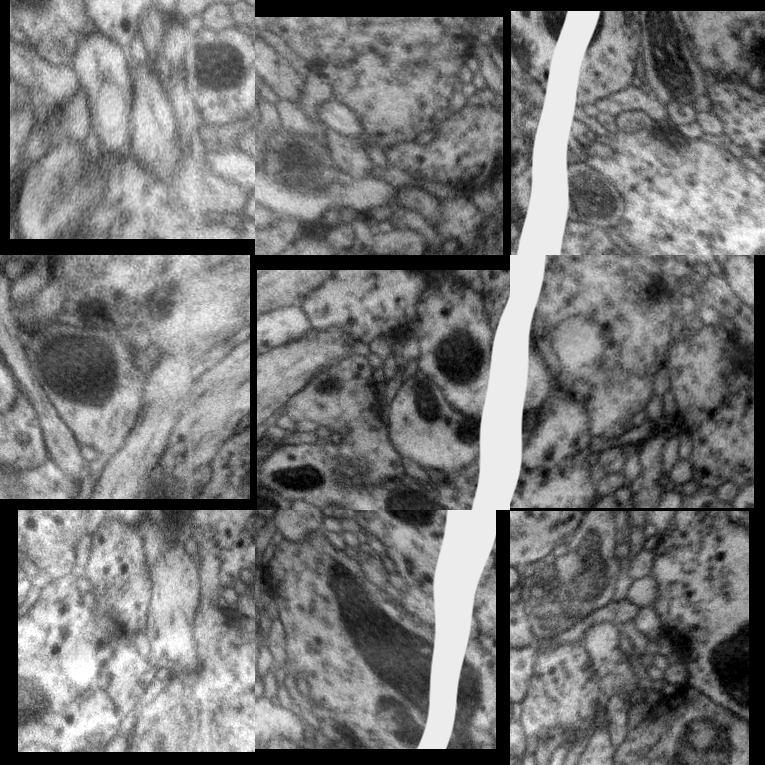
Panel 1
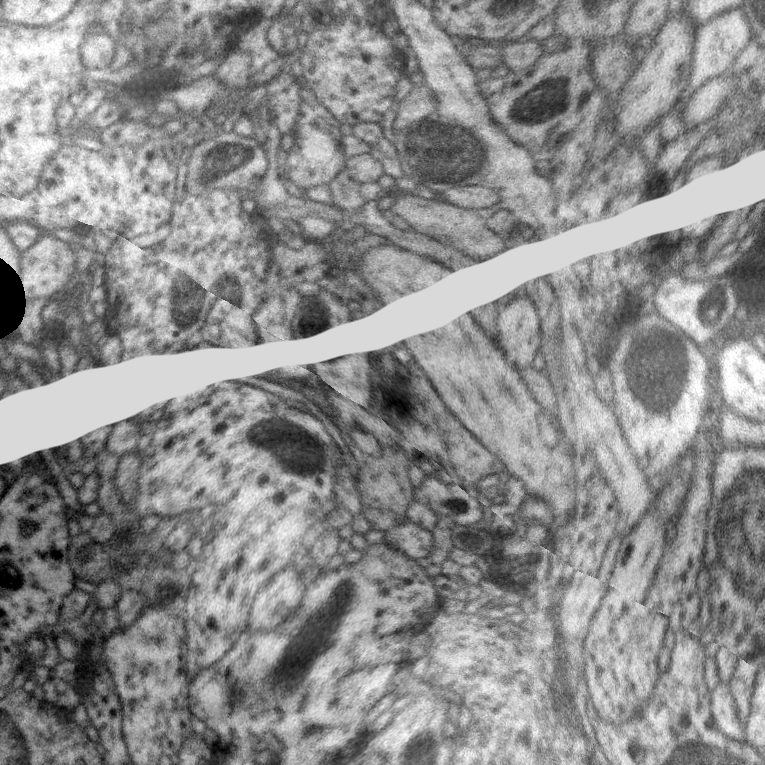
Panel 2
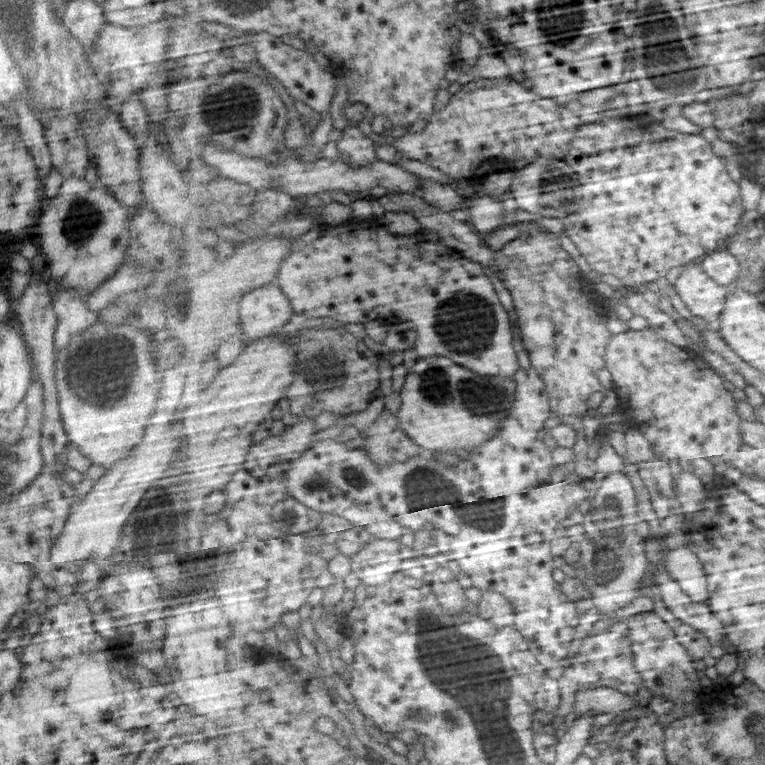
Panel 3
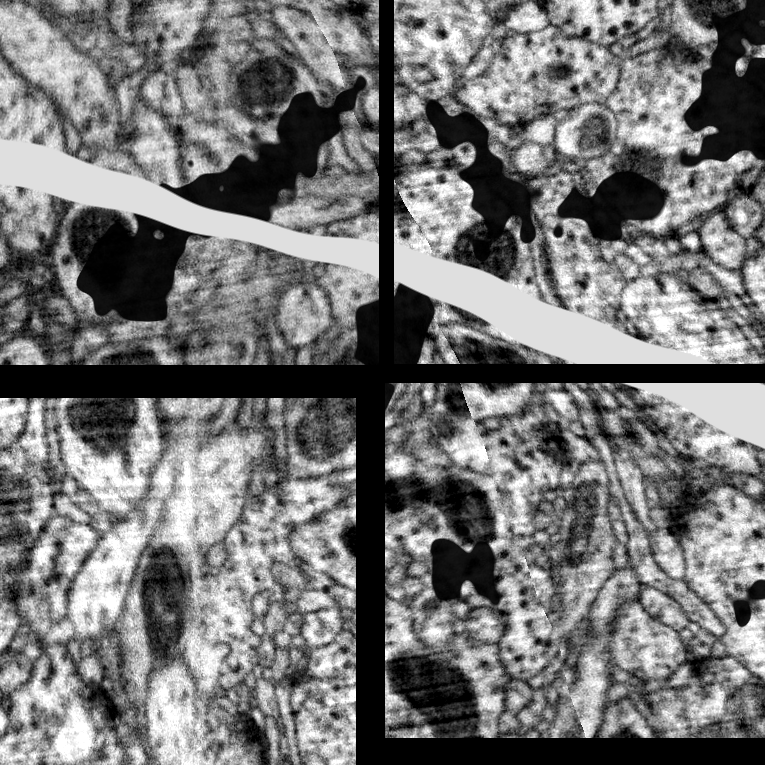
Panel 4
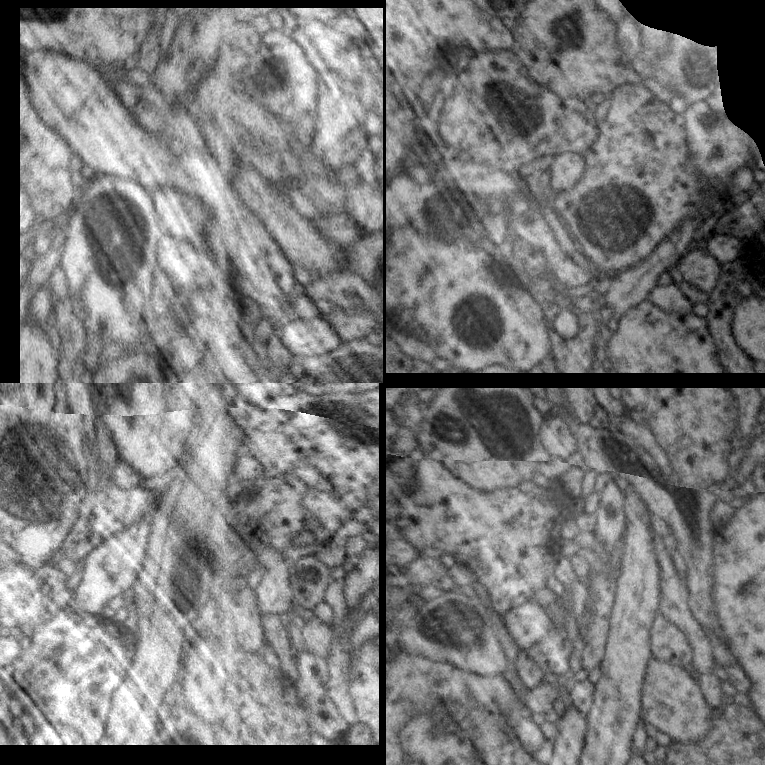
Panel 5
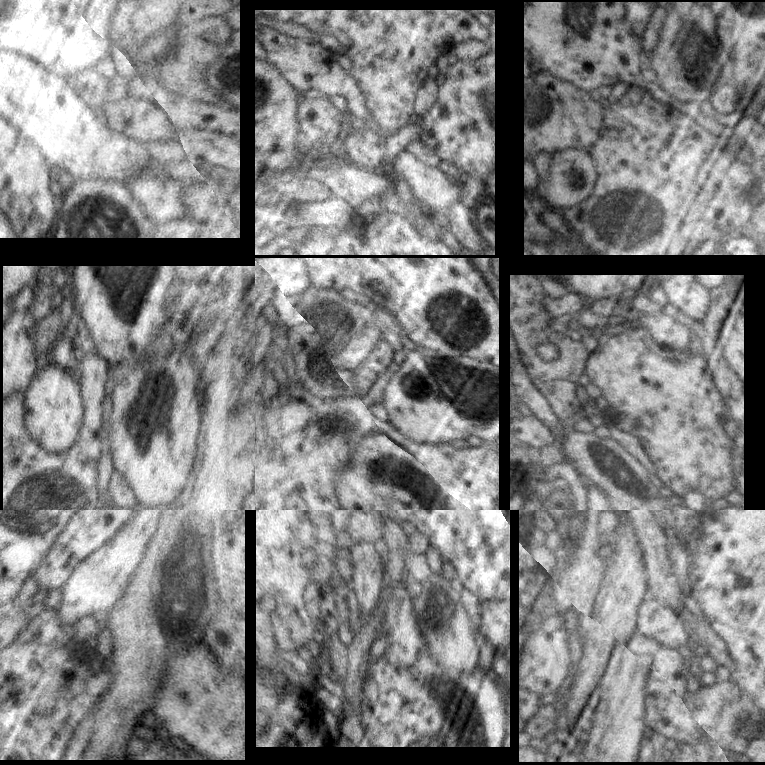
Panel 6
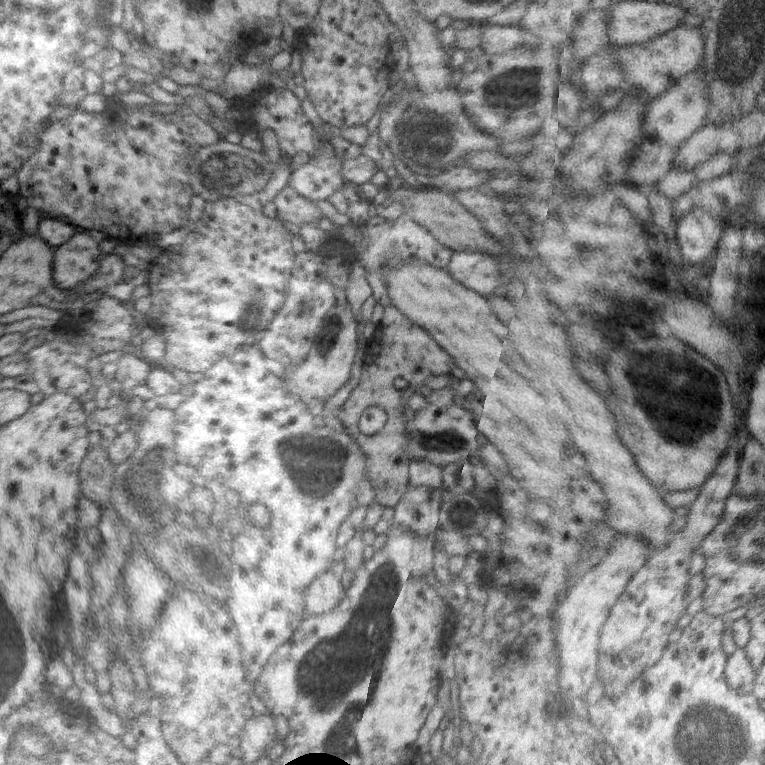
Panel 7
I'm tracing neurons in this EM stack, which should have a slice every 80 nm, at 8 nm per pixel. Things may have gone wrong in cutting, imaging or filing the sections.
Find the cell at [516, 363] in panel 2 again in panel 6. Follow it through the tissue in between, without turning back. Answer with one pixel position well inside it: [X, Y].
[282, 274]

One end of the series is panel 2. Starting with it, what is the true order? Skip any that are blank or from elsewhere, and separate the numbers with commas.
2, 7, 1, 3, 4, 6, 5

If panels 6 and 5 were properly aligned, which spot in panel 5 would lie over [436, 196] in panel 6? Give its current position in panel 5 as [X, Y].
[453, 186]

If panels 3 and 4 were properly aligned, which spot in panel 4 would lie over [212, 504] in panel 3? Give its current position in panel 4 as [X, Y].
[210, 559]

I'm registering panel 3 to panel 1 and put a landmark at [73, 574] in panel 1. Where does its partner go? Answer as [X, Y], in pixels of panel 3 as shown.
[77, 595]

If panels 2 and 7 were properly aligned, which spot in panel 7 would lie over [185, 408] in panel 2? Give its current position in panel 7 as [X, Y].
[220, 384]

